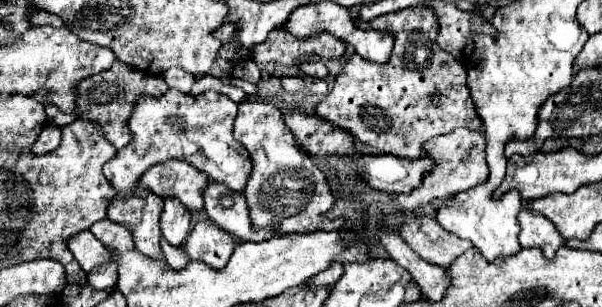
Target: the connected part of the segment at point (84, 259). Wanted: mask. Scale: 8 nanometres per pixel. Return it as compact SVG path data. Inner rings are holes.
M82 231L70 237L68 249L72 251L72 255L86 273L98 265L104 265L110 259L110 253L100 247L100 241L90 231Z

